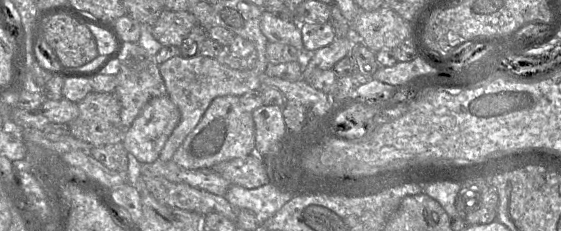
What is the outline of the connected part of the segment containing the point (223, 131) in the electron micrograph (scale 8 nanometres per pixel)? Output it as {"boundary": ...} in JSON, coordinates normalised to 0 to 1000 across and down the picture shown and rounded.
{"boundary":[[[419,411],[385,420],[374,446],[349,550],[332,589],[307,680],[307,697],[328,732],[376,727],[381,714],[419,684],[439,680],[455,658],[455,537],[449,485],[439,481]]]}

